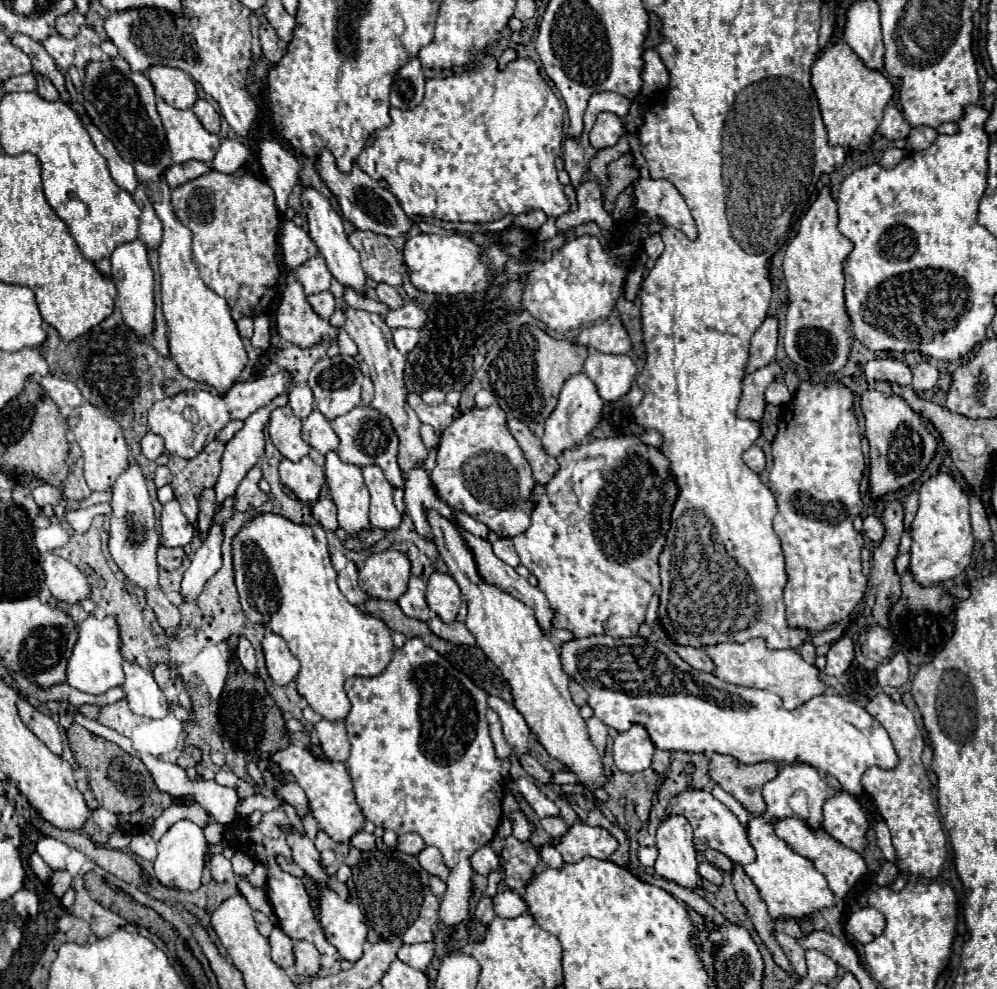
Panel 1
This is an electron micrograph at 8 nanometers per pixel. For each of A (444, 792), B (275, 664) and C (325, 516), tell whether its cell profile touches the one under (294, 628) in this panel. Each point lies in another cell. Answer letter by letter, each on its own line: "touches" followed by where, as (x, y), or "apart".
A: touches (362, 676)
B: touches (287, 648)
C: touches (322, 527)

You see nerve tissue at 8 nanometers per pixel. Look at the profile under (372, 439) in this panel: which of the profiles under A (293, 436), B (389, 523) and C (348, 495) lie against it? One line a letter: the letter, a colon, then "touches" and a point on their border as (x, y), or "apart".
A: apart
B: touches (382, 471)
C: touches (346, 462)

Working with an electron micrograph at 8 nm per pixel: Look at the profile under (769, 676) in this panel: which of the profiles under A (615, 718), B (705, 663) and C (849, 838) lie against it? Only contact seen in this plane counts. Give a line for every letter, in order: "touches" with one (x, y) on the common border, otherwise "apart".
A: touches (770, 691)
B: touches (710, 658)
C: apart

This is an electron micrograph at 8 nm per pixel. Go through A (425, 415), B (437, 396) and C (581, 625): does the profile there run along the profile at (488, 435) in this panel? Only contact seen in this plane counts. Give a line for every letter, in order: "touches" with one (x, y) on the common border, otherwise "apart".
A: touches (450, 424)
B: apart
C: touches (530, 521)

